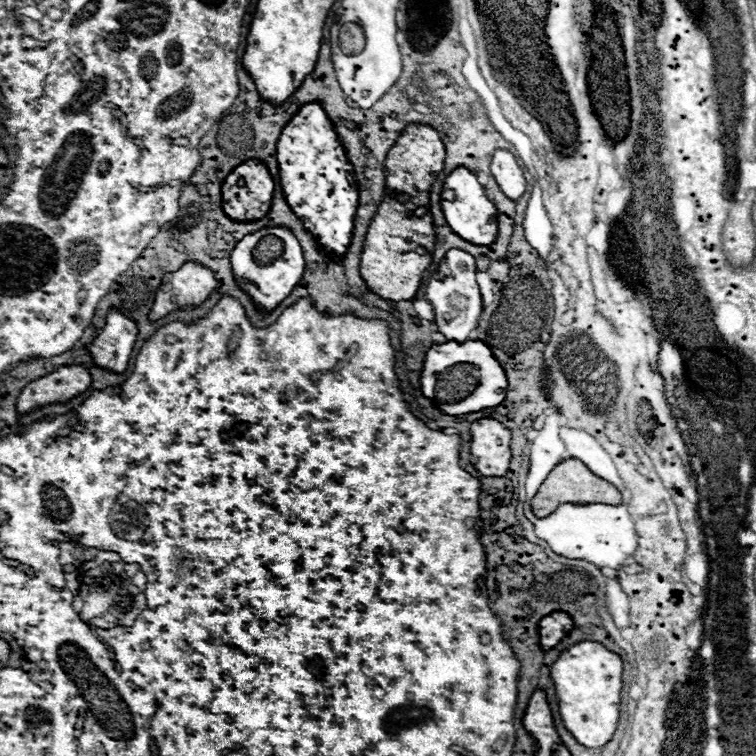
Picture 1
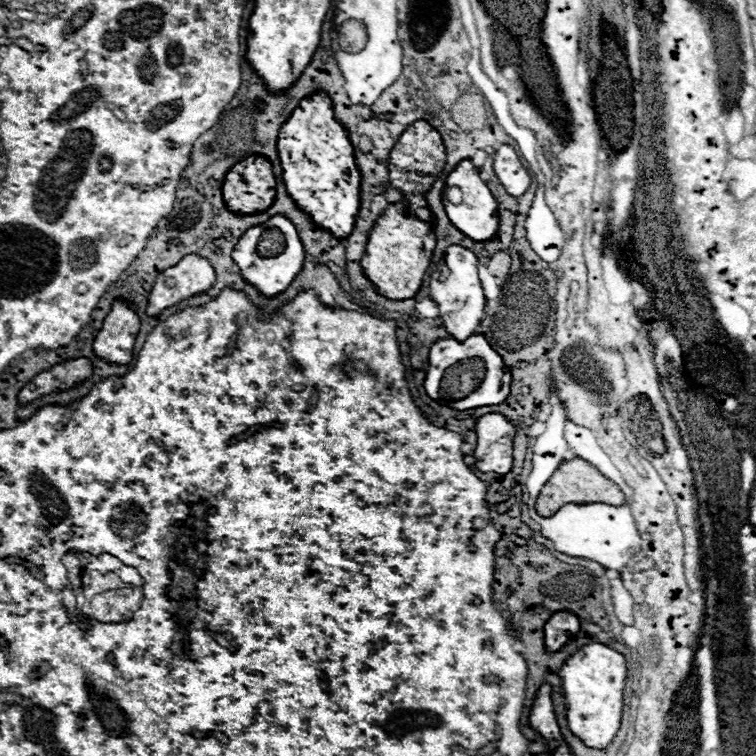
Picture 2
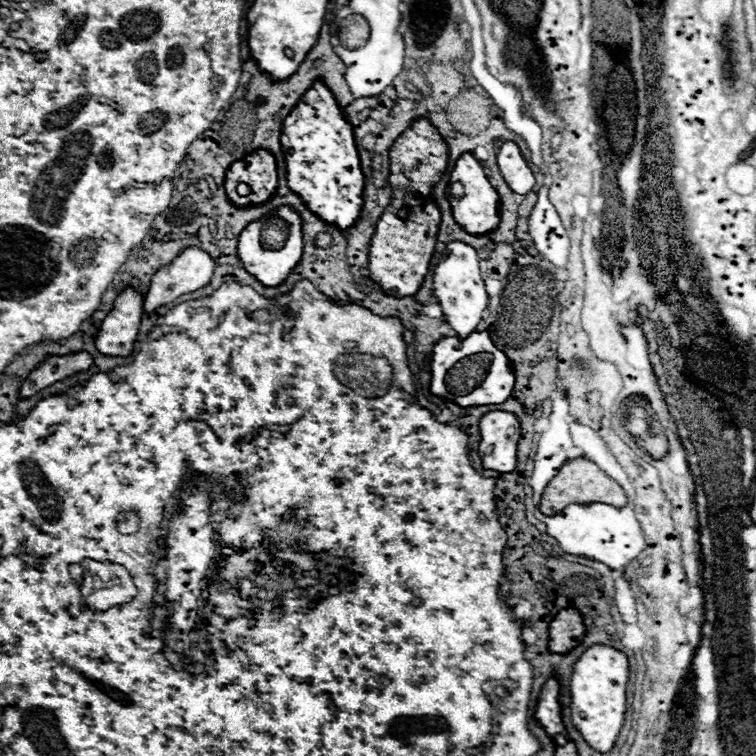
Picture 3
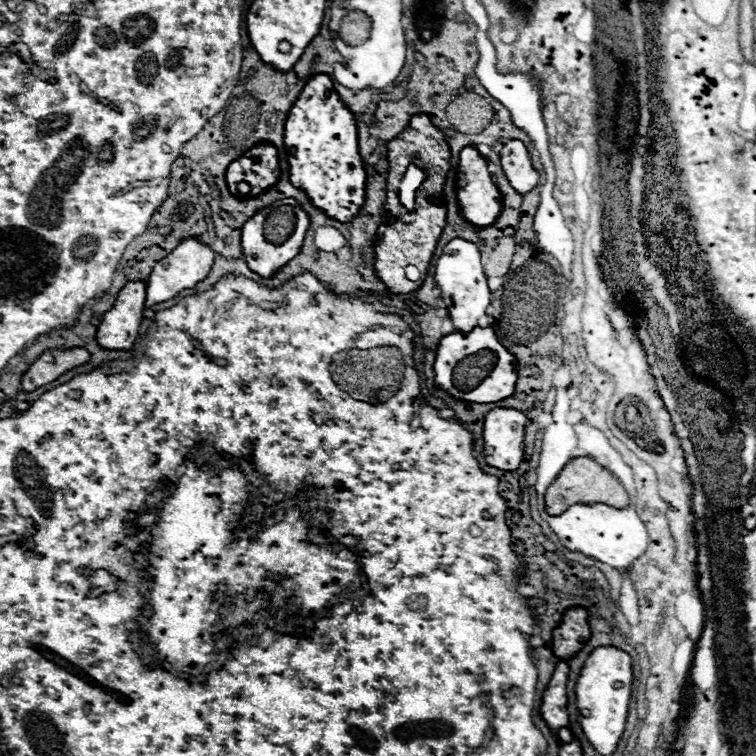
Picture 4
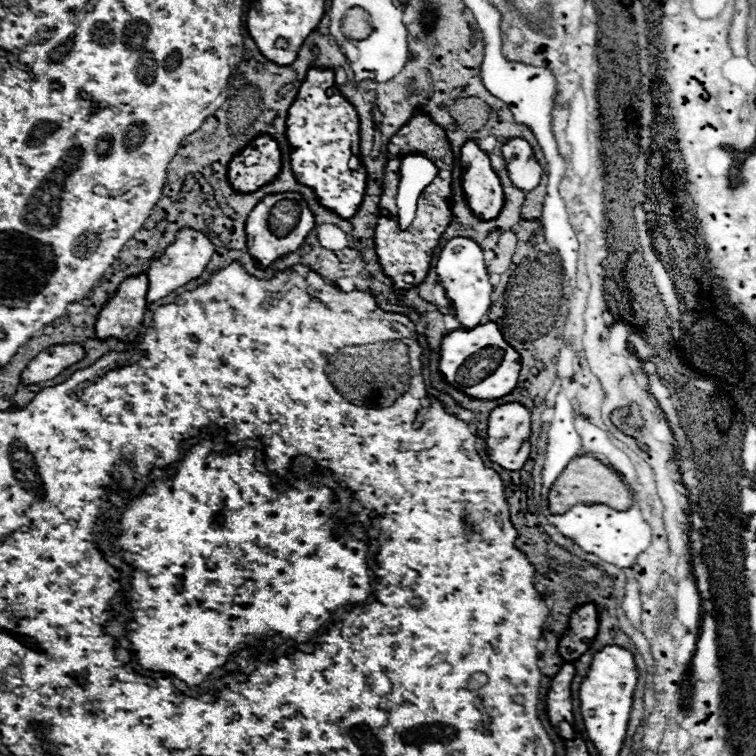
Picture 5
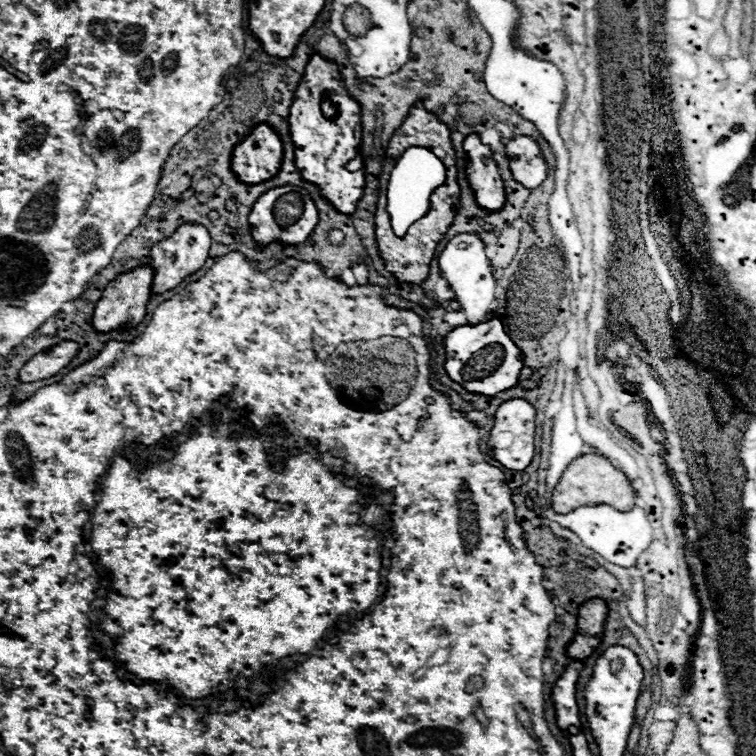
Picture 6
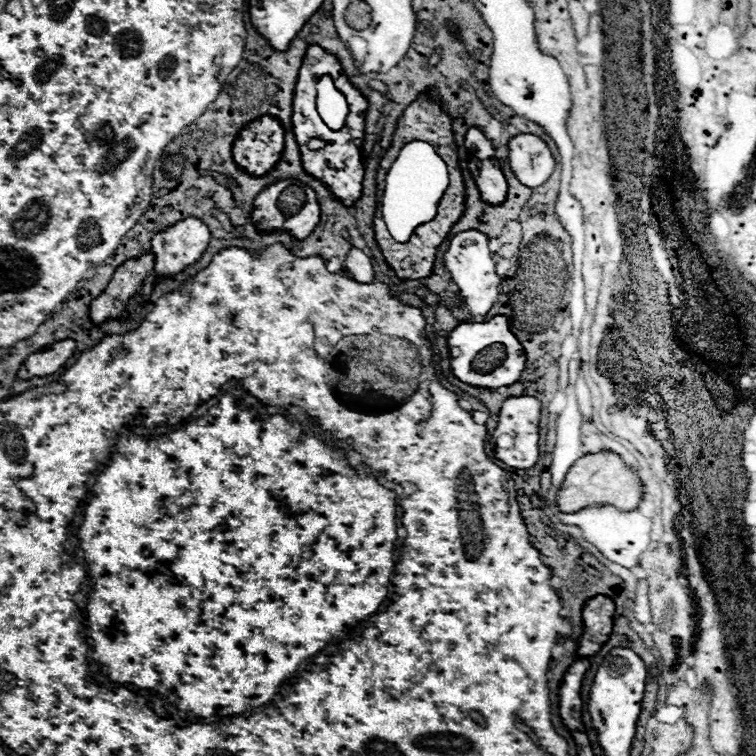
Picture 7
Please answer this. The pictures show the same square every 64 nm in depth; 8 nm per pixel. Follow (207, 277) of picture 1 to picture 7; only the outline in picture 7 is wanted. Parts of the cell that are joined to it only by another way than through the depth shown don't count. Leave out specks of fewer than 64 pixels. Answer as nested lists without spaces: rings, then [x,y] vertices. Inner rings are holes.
[[[188,216],[172,228],[158,232],[152,240],[154,264],[158,274],[178,274],[194,264],[206,250],[212,234],[202,220]]]

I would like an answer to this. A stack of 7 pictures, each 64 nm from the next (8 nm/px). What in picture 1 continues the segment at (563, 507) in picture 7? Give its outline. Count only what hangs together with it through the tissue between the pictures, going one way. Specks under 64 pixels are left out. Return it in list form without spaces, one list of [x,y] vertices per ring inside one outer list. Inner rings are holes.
[[[564,460],[562,464],[558,464],[558,468],[554,468],[554,472],[550,472],[550,476],[544,480],[542,488],[534,496],[532,512],[538,518],[544,518],[544,516],[550,516],[560,504],[566,504],[566,502],[606,502],[606,504],[618,506],[622,504],[622,496],[614,484],[592,474],[588,466],[582,464],[580,460]]]

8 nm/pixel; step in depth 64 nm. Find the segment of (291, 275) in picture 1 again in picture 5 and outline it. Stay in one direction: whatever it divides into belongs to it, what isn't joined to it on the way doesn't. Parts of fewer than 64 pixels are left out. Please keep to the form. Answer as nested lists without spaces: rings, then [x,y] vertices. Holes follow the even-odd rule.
[[[282,192],[282,194],[270,194],[266,198],[262,198],[256,206],[254,212],[250,212],[248,220],[246,220],[246,238],[248,238],[248,252],[262,264],[268,266],[272,264],[278,256],[284,256],[288,252],[294,252],[300,248],[300,244],[304,242],[304,238],[310,234],[310,230],[316,226],[314,222],[314,214],[308,208],[306,200],[304,200],[304,210],[300,214],[300,222],[298,226],[286,234],[284,238],[278,238],[276,234],[270,232],[268,226],[268,216],[270,216],[270,208],[282,200],[290,196],[290,192]]]

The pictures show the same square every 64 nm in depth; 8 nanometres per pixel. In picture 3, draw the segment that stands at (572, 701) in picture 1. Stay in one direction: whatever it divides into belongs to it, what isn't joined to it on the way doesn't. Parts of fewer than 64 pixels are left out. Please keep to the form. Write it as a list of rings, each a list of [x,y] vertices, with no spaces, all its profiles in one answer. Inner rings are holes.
[[[596,644],[588,648],[576,662],[570,680],[572,694],[572,722],[580,730],[582,738],[598,752],[606,754],[612,750],[626,714],[626,684],[630,668],[628,656],[616,648]]]

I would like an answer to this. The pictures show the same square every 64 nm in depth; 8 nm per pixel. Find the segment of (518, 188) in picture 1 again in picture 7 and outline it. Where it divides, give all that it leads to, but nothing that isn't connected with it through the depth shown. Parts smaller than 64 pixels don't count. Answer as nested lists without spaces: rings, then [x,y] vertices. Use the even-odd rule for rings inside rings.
[[[518,134],[508,142],[508,150],[512,172],[528,188],[544,184],[556,168],[552,150],[540,136]]]

